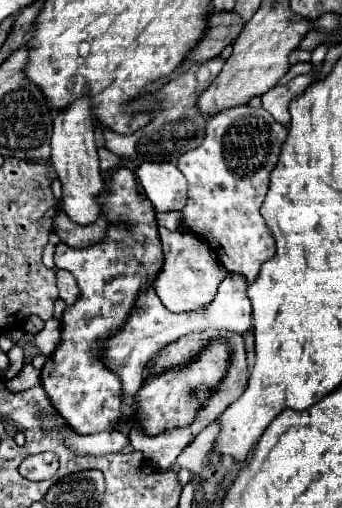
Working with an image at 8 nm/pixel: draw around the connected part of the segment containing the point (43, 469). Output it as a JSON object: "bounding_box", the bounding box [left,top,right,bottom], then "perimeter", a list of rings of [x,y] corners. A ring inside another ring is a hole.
{"bounding_box":[19,451,59,481],"perimeter":[[[51,451],[39,453],[39,455],[29,455],[19,465],[19,473],[29,481],[49,479],[57,473],[57,469],[59,469],[59,459]]]}

